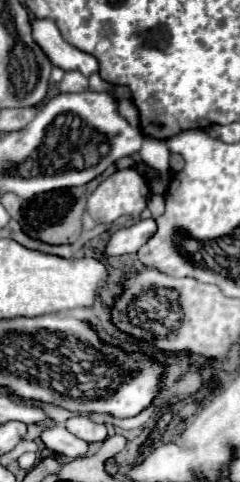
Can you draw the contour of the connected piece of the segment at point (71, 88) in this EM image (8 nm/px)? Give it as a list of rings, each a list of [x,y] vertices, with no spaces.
[[[64,72],[62,82],[58,84],[60,92],[86,92],[88,90],[88,78],[80,72]]]

